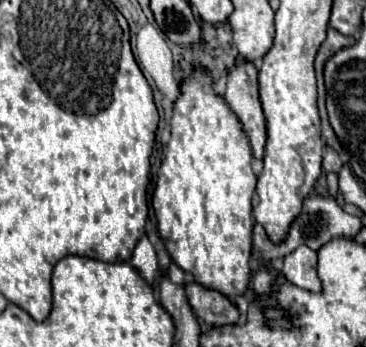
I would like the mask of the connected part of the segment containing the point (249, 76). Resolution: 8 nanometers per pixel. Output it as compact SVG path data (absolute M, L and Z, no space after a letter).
M248 60L236 62L228 70L228 84L224 94L228 106L242 122L242 128L250 140L250 148L256 158L264 154L266 142L266 120L258 100L258 80L256 80L256 66Z

